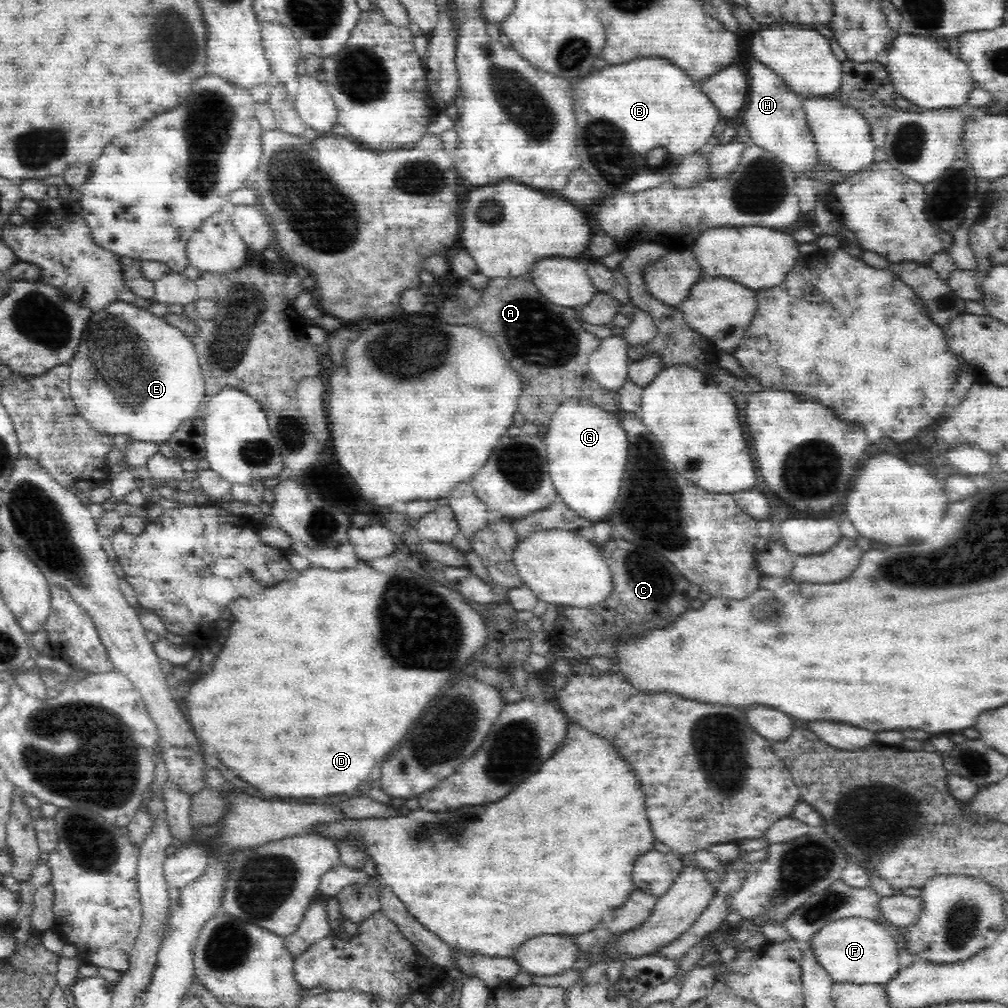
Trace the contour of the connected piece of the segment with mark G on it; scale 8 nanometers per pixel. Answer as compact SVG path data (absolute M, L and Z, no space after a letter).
M574 398L564 399L552 412L549 413L548 430L544 434L544 444L546 444L546 460L548 464L548 476L554 487L554 491L570 510L582 514L583 517L598 520L606 516L612 510L612 504L620 492L620 482L624 474L624 464L626 464L626 433L619 424L619 415L616 412L607 413L598 407L588 403L574 400Z

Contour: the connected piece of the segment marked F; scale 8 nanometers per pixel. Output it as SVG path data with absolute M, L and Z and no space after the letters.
M849 916L826 923L811 938L822 966L838 983L881 985L901 971L900 952L888 925L868 916Z

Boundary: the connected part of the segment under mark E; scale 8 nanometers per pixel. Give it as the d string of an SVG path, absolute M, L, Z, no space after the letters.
M114 303L95 312L89 318L78 352L69 365L72 401L95 431L107 435L120 434L132 440L152 442L159 447L167 444L184 420L201 416L207 400L196 349L188 336L148 309L143 311L130 304Z

